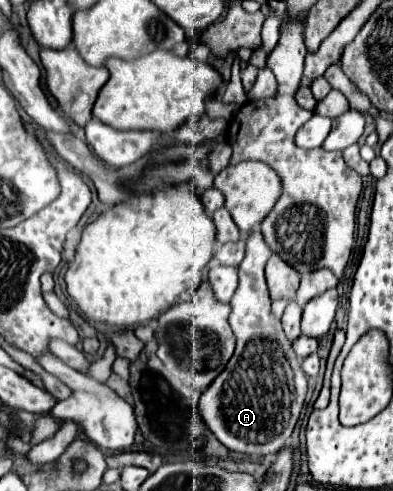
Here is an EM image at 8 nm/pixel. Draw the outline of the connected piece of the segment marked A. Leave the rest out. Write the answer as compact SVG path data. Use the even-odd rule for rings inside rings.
M259 230L247 236L245 258L239 264L239 286L231 298L229 324L237 336L237 348L227 368L203 392L199 410L217 436L233 452L267 456L279 452L299 420L307 394L307 376L297 364L291 340L287 340L281 322L271 314L271 298L265 282L265 262L271 250Z

